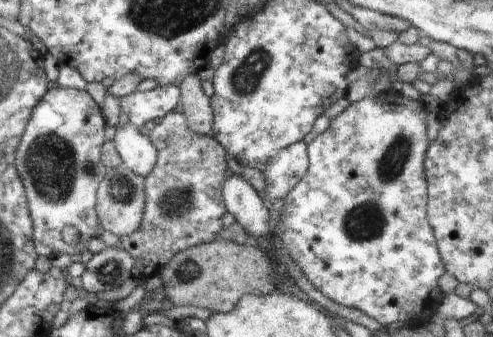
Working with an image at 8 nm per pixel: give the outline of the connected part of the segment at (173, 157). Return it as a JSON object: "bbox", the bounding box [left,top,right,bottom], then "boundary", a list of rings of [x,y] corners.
{"bbox":[120,112,228,281],"boundary":[[[169,112],[165,117],[157,123],[152,125],[152,128],[149,131],[148,135],[149,141],[153,143],[157,152],[157,159],[154,165],[154,168],[151,170],[149,175],[144,177],[144,194],[145,194],[145,207],[143,210],[143,215],[140,221],[140,226],[137,228],[135,233],[132,233],[128,236],[123,236],[120,238],[121,246],[129,255],[134,259],[134,269],[132,270],[133,277],[139,278],[140,281],[147,280],[151,276],[157,275],[160,269],[163,266],[166,266],[171,258],[180,251],[186,250],[187,248],[196,246],[197,244],[207,244],[214,243],[219,240],[217,235],[221,233],[223,229],[223,224],[221,223],[221,217],[227,212],[227,208],[224,204],[223,194],[222,194],[222,185],[227,179],[227,168],[228,163],[226,162],[226,155],[228,154],[221,144],[213,137],[213,135],[201,135],[197,132],[194,132],[187,123],[185,116],[177,112]]]}

